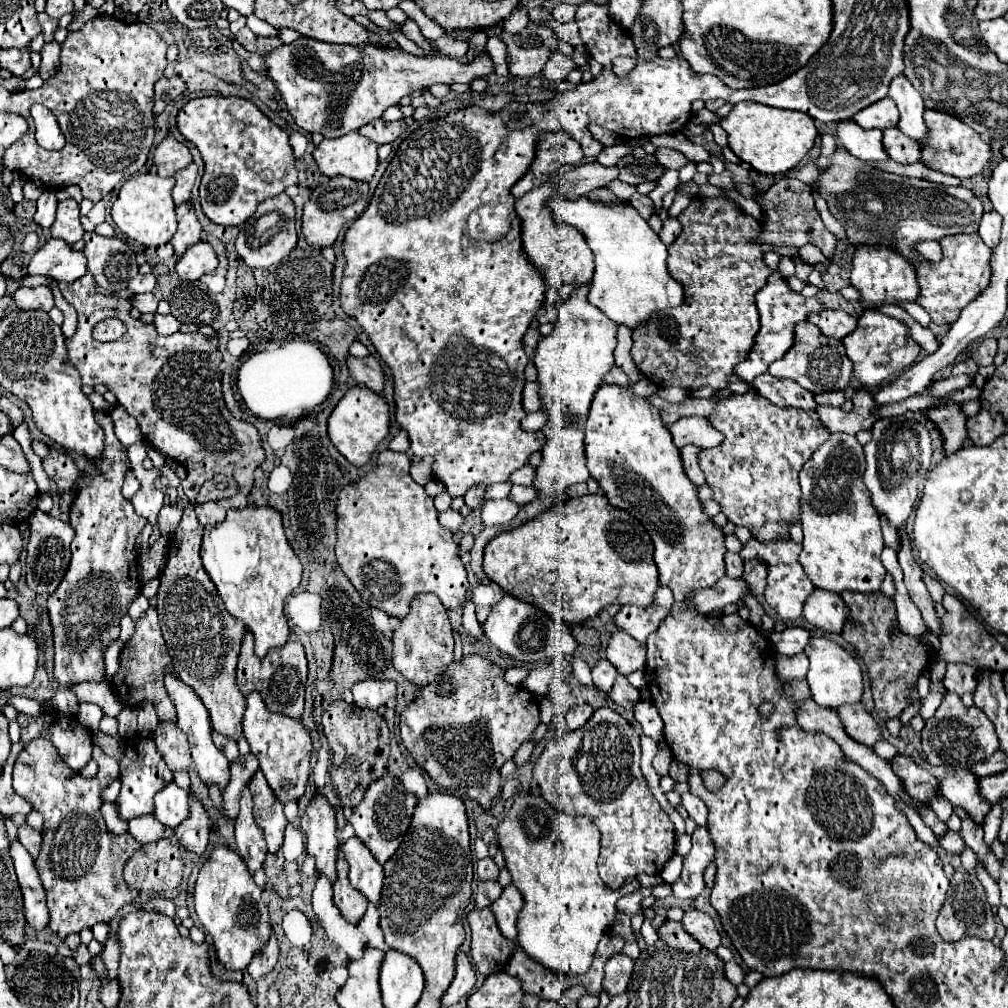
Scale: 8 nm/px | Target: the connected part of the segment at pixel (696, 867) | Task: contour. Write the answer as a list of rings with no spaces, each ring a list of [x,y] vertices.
[[[707,826],[697,828],[693,832],[693,848],[683,862],[681,878],[673,884],[673,894],[677,898],[691,900],[701,894],[701,890],[705,888],[703,870],[707,868],[709,862],[713,862],[713,856],[715,856],[715,846],[711,842],[711,834]]]

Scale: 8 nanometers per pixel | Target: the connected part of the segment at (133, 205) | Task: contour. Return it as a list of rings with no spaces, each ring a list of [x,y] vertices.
[[[139,174],[127,180],[117,196],[117,202],[111,206],[113,222],[119,226],[119,230],[139,242],[141,246],[161,246],[167,244],[175,230],[177,230],[177,218],[175,218],[175,204],[171,198],[171,190],[175,186],[175,178],[161,178],[157,174]]]

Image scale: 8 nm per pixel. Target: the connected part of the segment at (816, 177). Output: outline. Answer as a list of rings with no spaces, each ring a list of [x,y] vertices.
[[[837,150],[827,170],[821,170],[815,160],[809,160],[787,176],[809,186],[817,182],[819,194],[825,198],[829,212],[845,226],[853,246],[865,242],[887,246],[895,244],[911,264],[919,264],[923,260],[911,250],[915,242],[925,238],[941,240],[947,234],[977,232],[983,216],[981,200],[963,186],[941,186],[921,178],[883,172],[851,156],[847,150]]]

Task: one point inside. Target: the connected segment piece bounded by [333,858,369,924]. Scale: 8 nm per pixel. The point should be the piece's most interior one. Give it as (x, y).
(352, 904)

